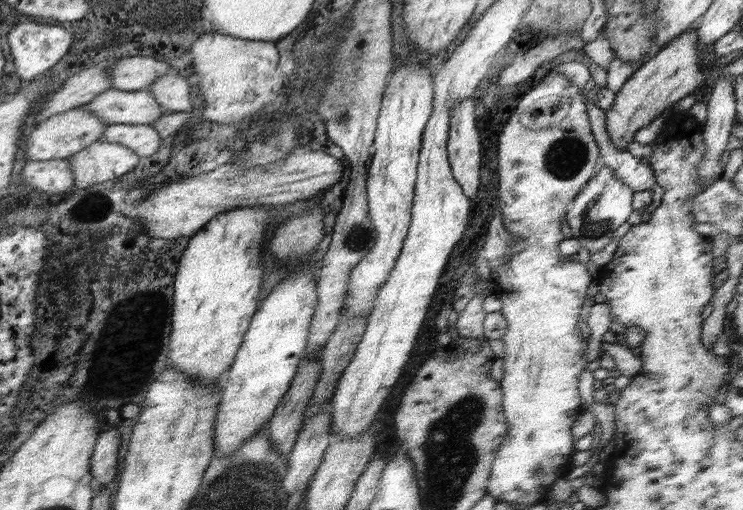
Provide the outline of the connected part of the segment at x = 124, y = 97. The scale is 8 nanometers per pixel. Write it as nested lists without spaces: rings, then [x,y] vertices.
[[[112,88],[92,99],[85,108],[108,125],[151,125],[166,112],[147,89],[123,91]]]

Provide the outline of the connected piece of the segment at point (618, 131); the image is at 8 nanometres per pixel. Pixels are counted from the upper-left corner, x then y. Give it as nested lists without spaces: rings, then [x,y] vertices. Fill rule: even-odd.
[[[686,29],[629,76],[615,93],[611,109],[605,113],[606,132],[612,144],[626,151],[627,145],[634,141],[636,130],[650,125],[650,120],[660,117],[668,106],[693,94],[696,88],[704,84],[708,71],[702,70],[699,65],[702,52],[698,33]]]

